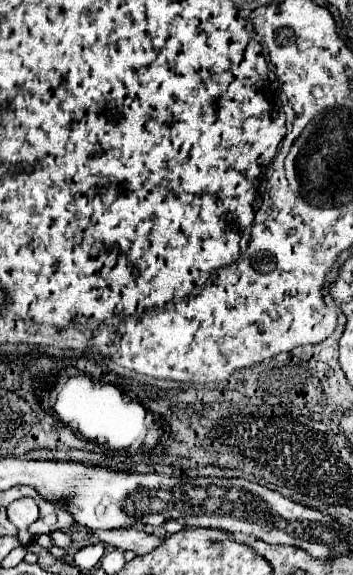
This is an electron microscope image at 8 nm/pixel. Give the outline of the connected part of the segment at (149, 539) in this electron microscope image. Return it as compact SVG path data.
M114 528L114 530L106 530L106 532L88 530L88 536L94 538L96 542L110 544L114 548L134 550L138 556L150 552L152 548L156 548L160 544L160 538L156 538L154 534L148 534L144 530L136 530L136 528Z

